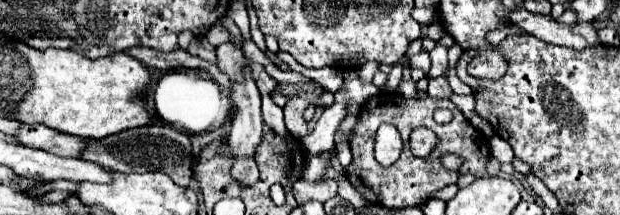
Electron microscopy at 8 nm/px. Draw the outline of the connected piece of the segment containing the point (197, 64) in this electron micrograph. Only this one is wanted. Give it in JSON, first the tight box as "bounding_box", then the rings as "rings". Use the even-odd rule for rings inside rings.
{"bounding_box":[125,46,219,82],"rings":[[[133,46],[125,50],[127,54],[135,56],[137,60],[141,60],[145,66],[157,68],[157,70],[175,70],[175,68],[201,68],[207,72],[213,72],[213,80],[219,82],[219,68],[203,58],[197,58],[193,54],[189,54],[187,50],[173,50],[173,52],[161,52],[161,50],[153,50],[153,48],[143,48],[143,46]]]}

